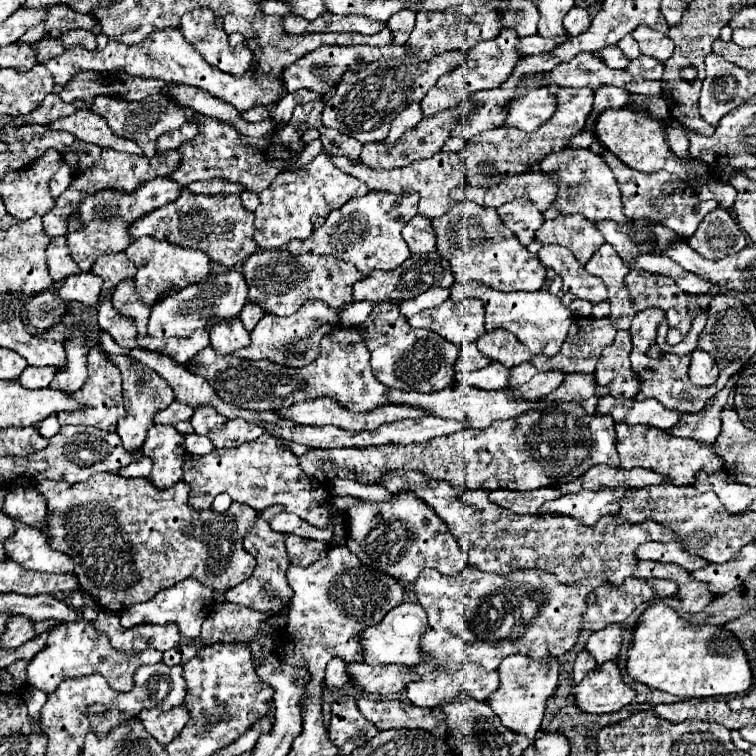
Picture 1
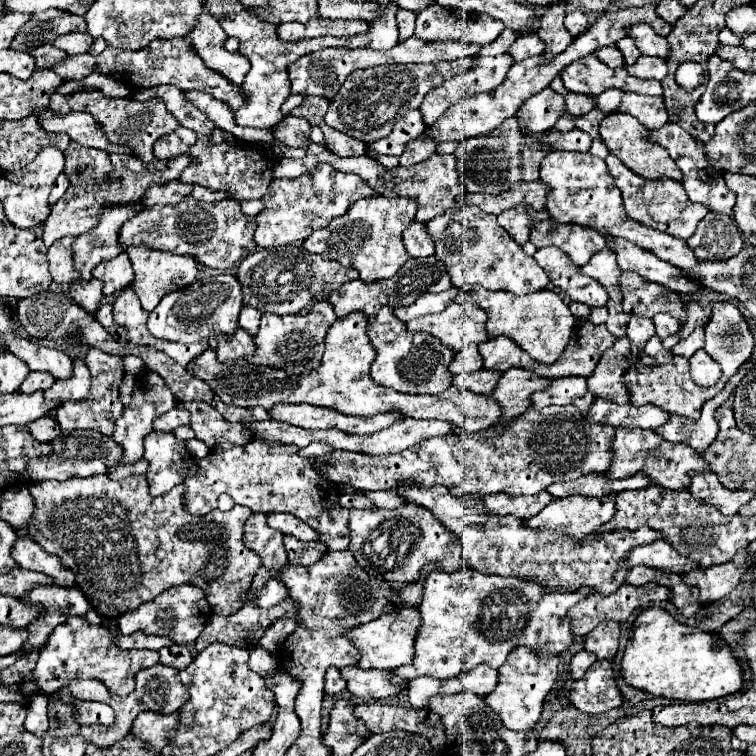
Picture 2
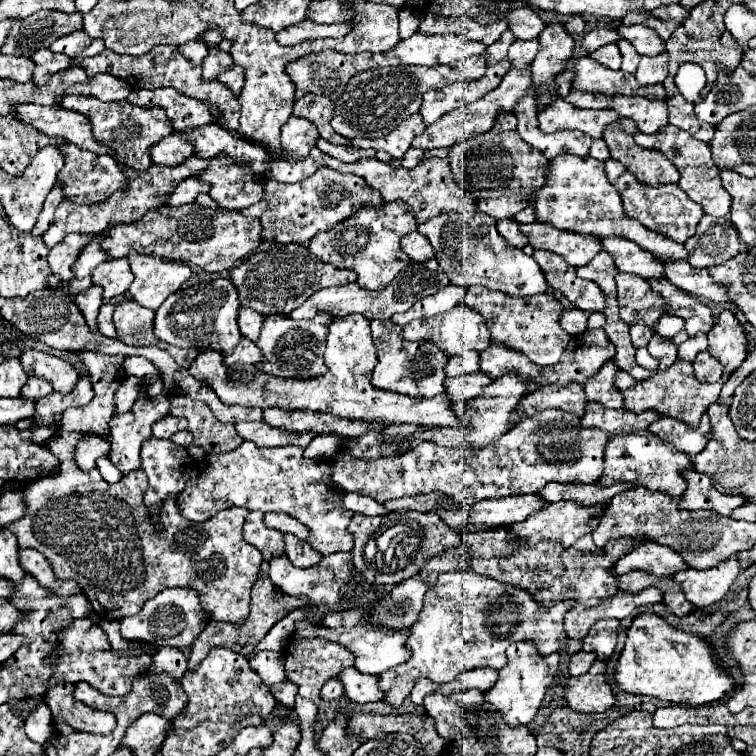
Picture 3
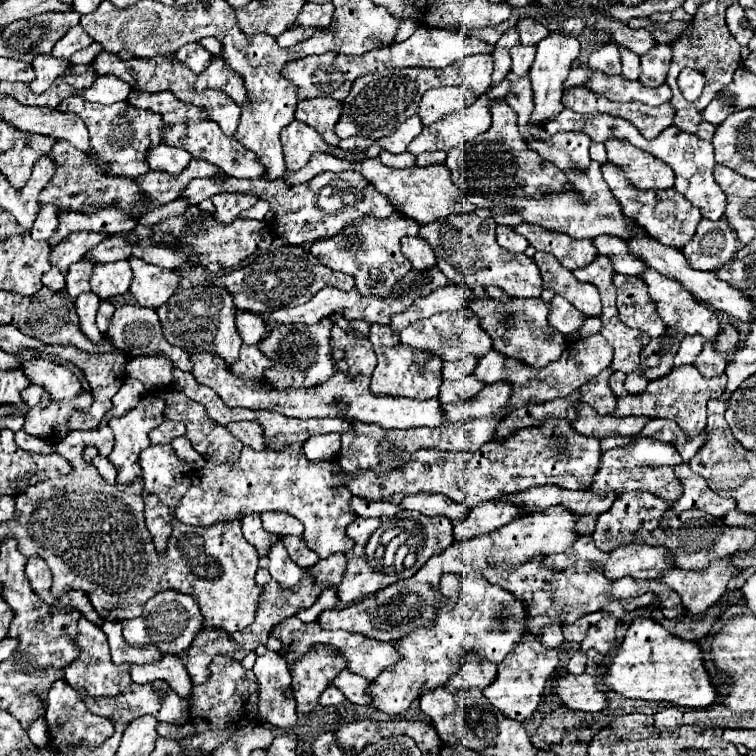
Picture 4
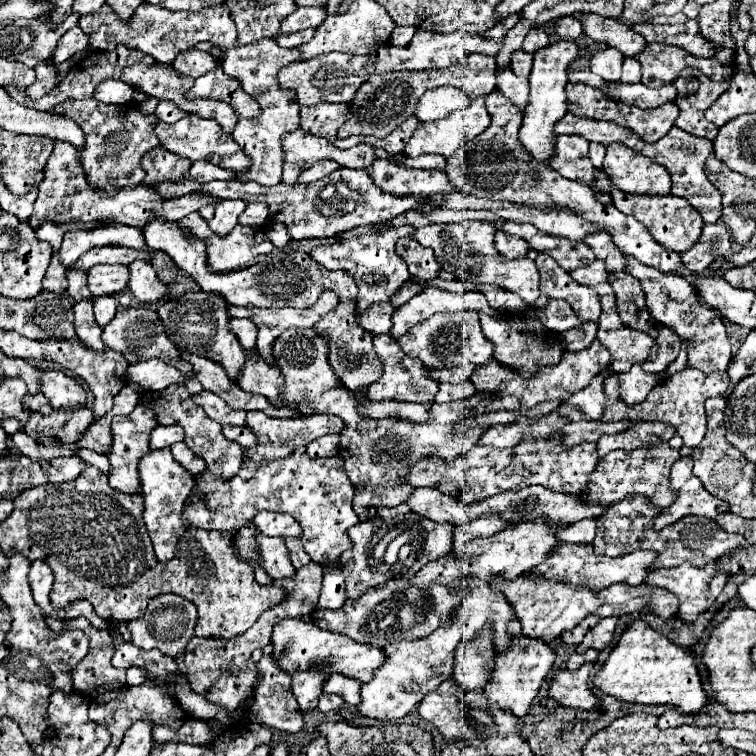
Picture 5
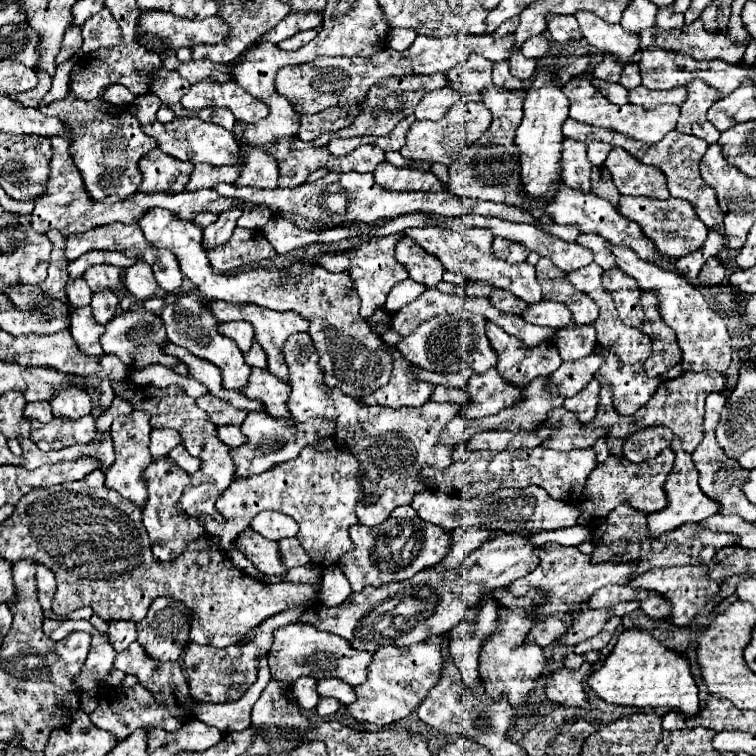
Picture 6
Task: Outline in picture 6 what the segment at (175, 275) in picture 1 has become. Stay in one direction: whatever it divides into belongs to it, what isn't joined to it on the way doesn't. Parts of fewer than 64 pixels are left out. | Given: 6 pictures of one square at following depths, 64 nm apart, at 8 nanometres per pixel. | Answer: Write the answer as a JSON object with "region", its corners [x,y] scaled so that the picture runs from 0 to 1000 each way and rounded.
{"region":[[[180,347],[167,357],[167,381],[172,389],[177,389],[183,397],[193,397],[206,389],[209,376],[201,365],[201,357],[190,347]]]}

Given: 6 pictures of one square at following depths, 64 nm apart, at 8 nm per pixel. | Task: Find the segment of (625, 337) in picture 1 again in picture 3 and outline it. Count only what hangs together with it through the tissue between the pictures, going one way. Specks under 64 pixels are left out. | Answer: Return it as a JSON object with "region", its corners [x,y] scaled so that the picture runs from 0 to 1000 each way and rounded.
{"region":[[[804,479],[804,481],[799,481],[799,487],[788,497],[778,500],[778,505],[772,508],[775,529],[791,532],[799,540],[820,540],[823,524],[820,524],[820,519],[815,519],[815,511],[810,508],[810,500],[815,492],[817,492],[815,481]]]}

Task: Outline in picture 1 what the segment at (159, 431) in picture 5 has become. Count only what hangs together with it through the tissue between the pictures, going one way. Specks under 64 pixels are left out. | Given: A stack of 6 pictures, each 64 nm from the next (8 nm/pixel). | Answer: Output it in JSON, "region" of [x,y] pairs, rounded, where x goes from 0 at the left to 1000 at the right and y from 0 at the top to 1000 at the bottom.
{"region":[[[230,529],[217,545],[209,545],[206,548],[204,561],[225,561],[225,563],[233,563],[241,556],[251,556],[254,553],[254,545],[257,545],[254,537],[243,537],[235,529]]]}

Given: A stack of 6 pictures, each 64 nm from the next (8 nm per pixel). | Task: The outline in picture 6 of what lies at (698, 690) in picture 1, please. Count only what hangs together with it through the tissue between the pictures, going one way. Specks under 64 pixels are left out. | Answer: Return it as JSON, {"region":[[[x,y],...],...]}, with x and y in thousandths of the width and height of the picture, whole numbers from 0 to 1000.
{"region":[[[825,833],[817,841],[812,860],[804,865],[796,884],[780,892],[778,907],[804,931],[844,934],[844,937],[873,937],[884,934],[910,947],[923,944],[926,926],[923,910],[913,892],[913,878],[902,865],[894,865],[868,849],[849,833]]]}

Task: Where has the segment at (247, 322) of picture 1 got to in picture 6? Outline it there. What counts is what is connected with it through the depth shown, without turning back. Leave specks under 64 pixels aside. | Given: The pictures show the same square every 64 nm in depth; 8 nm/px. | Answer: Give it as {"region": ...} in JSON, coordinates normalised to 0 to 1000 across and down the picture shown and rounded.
{"region":[[[299,426],[299,429],[291,429],[288,439],[294,444],[302,444],[304,450],[310,450],[312,458],[317,460],[317,466],[328,466],[328,460],[333,458],[333,450],[336,450],[333,431],[323,429],[323,426]]]}

